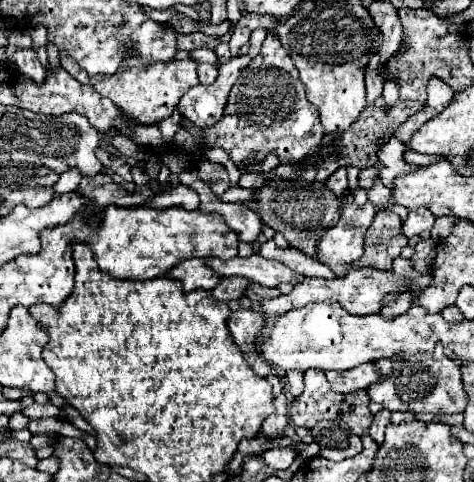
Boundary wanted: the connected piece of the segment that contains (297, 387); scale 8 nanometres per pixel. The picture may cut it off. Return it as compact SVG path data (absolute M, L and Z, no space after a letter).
M290 370L286 374L289 391L294 397L300 396L299 392L303 391L304 384L302 384L302 376L304 376L304 372L298 372L298 370Z

